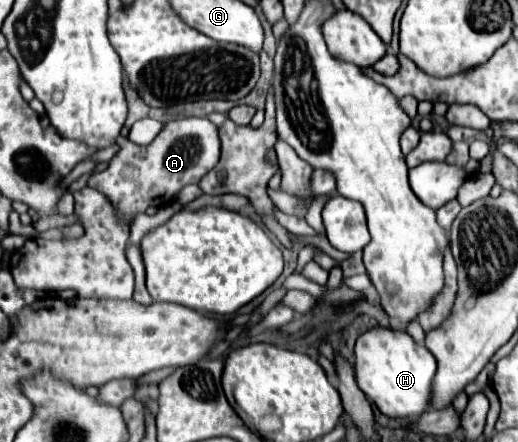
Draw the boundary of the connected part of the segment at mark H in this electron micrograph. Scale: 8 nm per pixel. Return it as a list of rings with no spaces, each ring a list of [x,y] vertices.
[[[380,326],[370,328],[356,340],[354,354],[356,354],[356,362],[354,362],[356,382],[360,390],[366,394],[366,398],[374,402],[384,416],[416,420],[424,412],[432,410],[432,382],[436,374],[436,358],[424,346],[416,344],[410,334],[390,330],[390,328],[380,328]]]

